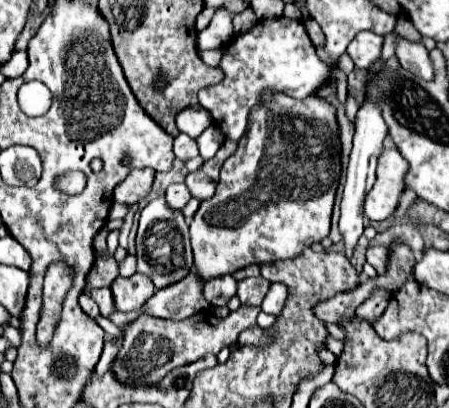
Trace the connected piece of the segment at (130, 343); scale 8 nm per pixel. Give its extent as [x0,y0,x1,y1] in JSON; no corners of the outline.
[113,305,259,385]

